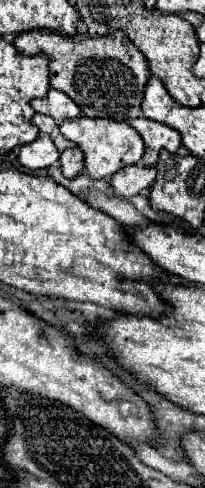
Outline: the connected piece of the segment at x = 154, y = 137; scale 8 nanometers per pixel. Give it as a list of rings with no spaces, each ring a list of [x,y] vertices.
[[[145,117],[131,119],[129,123],[139,131],[139,135],[145,141],[145,155],[141,159],[145,167],[153,167],[157,163],[161,149],[167,149],[169,153],[177,153],[177,149],[181,147],[181,135],[169,125],[161,125]]]

